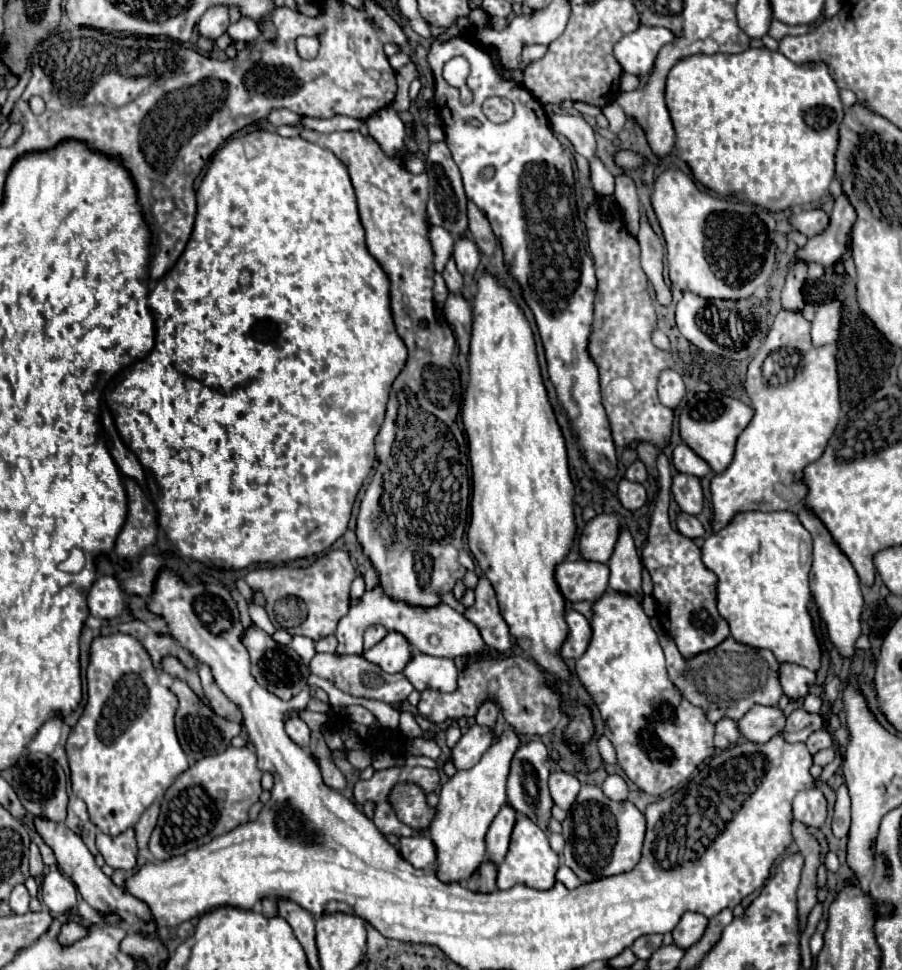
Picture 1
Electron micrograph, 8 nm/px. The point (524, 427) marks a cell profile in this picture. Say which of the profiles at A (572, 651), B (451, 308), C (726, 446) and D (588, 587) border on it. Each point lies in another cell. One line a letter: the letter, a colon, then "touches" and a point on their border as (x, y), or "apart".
A: touches (566, 636)
B: touches (471, 328)
C: apart
D: touches (556, 582)

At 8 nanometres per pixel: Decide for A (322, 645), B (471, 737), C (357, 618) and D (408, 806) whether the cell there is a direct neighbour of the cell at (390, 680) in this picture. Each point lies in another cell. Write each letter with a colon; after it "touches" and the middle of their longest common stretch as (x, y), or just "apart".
A: touches (326, 652)
B: apart
C: touches (347, 655)
D: apart

